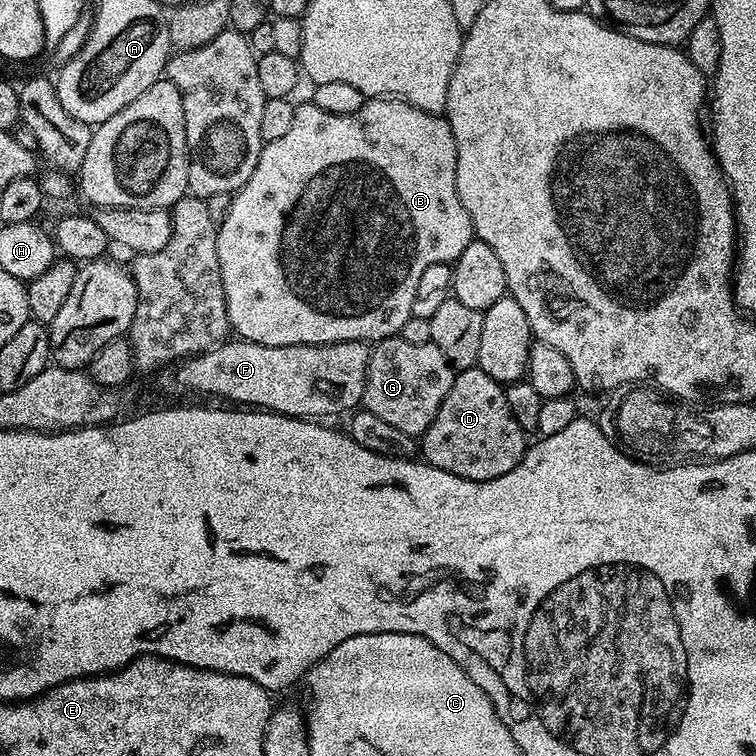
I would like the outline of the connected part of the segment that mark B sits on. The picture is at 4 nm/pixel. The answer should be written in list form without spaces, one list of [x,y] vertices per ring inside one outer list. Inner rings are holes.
[[[395,98],[369,99],[357,112],[350,114],[349,116],[326,114],[322,110],[318,110],[316,104],[305,102],[303,105],[301,103],[294,114],[294,122],[290,125],[290,131],[288,131],[282,138],[274,138],[274,142],[264,145],[264,149],[262,149],[260,157],[258,158],[258,166],[254,166],[254,174],[250,174],[246,186],[239,188],[239,190],[231,197],[231,200],[232,205],[229,206],[228,213],[225,214],[224,220],[222,216],[216,229],[218,264],[220,266],[220,273],[222,274],[222,286],[224,287],[224,293],[226,294],[228,323],[231,331],[235,333],[239,339],[258,342],[259,344],[265,344],[266,346],[337,344],[338,342],[350,342],[351,340],[379,342],[388,339],[390,336],[399,334],[407,320],[413,317],[412,307],[414,306],[414,290],[418,286],[418,278],[422,278],[422,274],[427,268],[451,265],[462,254],[462,250],[466,250],[466,246],[474,238],[472,219],[470,218],[470,214],[466,214],[466,206],[462,206],[462,202],[458,198],[458,190],[456,189],[456,143],[454,142],[452,127],[448,125],[447,119],[445,119],[443,115],[427,112],[421,108],[416,108],[412,104],[406,103],[405,100],[397,100]]]

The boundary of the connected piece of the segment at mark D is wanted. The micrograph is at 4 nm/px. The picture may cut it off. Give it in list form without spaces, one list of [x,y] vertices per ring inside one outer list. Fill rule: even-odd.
[[[473,366],[459,369],[453,375],[450,394],[438,406],[438,414],[424,432],[418,448],[423,463],[438,470],[446,470],[463,480],[489,480],[510,474],[518,466],[526,447],[524,438],[526,432],[511,413],[505,385]]]

